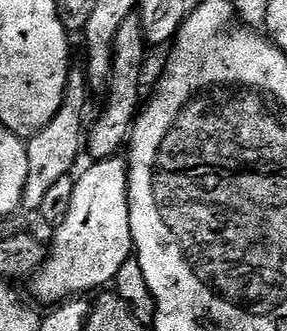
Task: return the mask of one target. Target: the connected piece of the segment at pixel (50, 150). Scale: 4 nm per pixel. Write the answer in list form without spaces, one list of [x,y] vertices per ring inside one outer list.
[[[73,67],[69,70],[69,82],[65,88],[63,95],[63,103],[59,107],[59,111],[55,115],[55,119],[51,119],[51,123],[47,123],[47,127],[43,127],[41,131],[28,138],[25,150],[27,151],[27,183],[25,184],[25,200],[24,208],[33,211],[40,210],[43,198],[47,196],[47,190],[55,184],[59,179],[70,176],[74,171],[73,164],[77,161],[77,156],[83,153],[83,138],[87,133],[87,117],[85,121],[85,93],[87,94],[87,78],[84,68]]]

